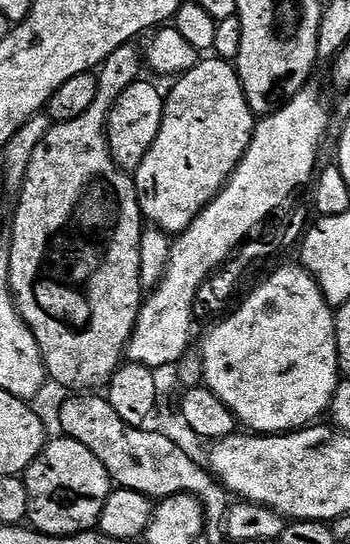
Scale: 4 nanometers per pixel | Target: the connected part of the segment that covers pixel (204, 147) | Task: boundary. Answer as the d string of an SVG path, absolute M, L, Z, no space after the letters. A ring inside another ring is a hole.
M204 58L193 69L178 76L174 80L175 88L166 92L163 121L157 133L157 141L153 141L146 159L133 175L135 186L139 188L144 216L150 222L152 219L156 228L168 233L186 231L188 225L215 200L235 172L235 166L243 160L243 154L255 136L257 116L245 97L239 72L226 59L210 58Z

